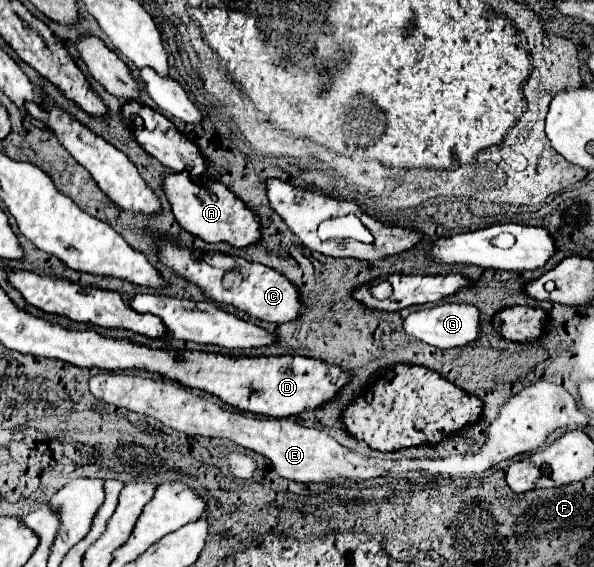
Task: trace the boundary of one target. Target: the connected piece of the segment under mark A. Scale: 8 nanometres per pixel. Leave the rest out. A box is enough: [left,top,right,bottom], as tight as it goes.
[161,172,261,248]

